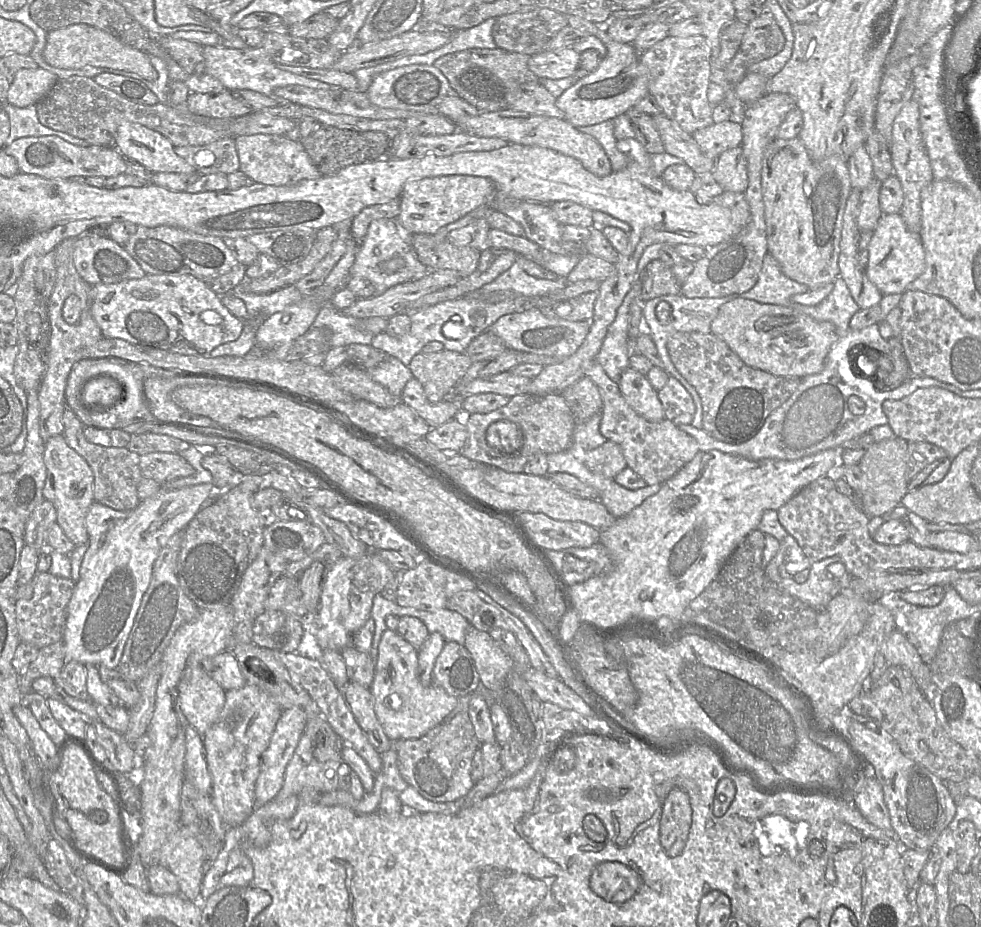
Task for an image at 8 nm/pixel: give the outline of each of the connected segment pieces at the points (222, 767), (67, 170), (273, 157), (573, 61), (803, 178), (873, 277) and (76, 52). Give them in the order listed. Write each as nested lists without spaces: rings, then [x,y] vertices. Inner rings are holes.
[[[246,684],[240,689],[225,691],[225,704],[218,719],[202,736],[211,775],[212,801],[227,828],[241,825],[256,808],[255,785],[262,755],[282,711],[269,695]]]
[[[53,135],[18,138],[3,149],[15,158],[20,172],[35,174],[47,179],[90,176],[108,178],[126,171],[126,159],[116,147],[98,145],[82,147]]]
[[[254,134],[237,136],[235,142],[240,160],[239,170],[254,182],[282,186],[322,177],[300,141],[289,140],[286,136]]]
[[[572,47],[544,50],[529,56],[528,67],[539,79],[564,79],[574,75],[579,60]]]
[[[774,139],[766,148],[761,168],[767,250],[788,278],[818,289],[839,277],[843,217],[851,192],[848,160],[832,155],[814,161],[799,139]]]
[[[900,213],[883,214],[869,243],[869,258],[866,266],[868,279],[883,295],[903,294],[907,290],[907,286],[924,273],[925,269],[925,251],[920,234],[908,230]]]
[[[74,24],[48,32],[44,59],[49,65],[61,69],[106,67],[134,72],[147,80],[158,78],[146,52],[126,45],[113,35],[88,24]]]

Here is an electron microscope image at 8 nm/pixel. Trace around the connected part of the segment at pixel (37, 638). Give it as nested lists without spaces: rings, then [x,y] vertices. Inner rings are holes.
[[[50,572],[38,573],[33,578],[33,596],[30,599],[16,600],[15,614],[20,642],[38,649],[63,640],[67,607],[73,594],[75,583],[71,578],[61,578]]]

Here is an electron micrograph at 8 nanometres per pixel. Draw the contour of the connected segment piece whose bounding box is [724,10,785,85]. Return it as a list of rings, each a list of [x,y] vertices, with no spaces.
[[[764,10],[747,24],[741,45],[724,69],[726,80],[736,85],[743,80],[750,65],[778,54],[785,45],[785,37],[773,14]]]

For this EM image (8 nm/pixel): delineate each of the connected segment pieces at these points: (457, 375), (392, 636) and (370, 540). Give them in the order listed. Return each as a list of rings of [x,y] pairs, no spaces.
[[[444,349],[431,354],[420,352],[413,357],[409,368],[422,384],[427,399],[437,403],[454,393],[472,364],[466,353]]]
[[[384,631],[370,686],[373,708],[384,732],[391,741],[416,739],[437,726],[453,711],[458,698],[435,684],[423,686],[417,676],[418,650],[397,631]]]
[[[344,500],[334,507],[323,509],[329,517],[343,522],[351,534],[370,549],[395,550],[409,555],[416,562],[423,560],[414,544],[381,516]]]

